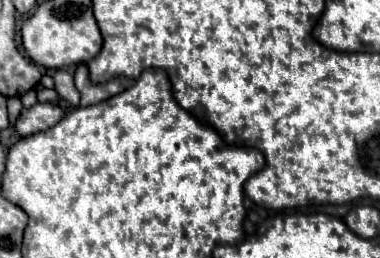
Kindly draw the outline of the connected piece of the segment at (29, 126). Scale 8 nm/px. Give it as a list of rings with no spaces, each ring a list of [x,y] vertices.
[[[52,102],[46,104],[34,104],[28,110],[22,110],[18,122],[16,122],[16,130],[20,136],[30,136],[42,130],[52,128],[54,124],[60,122],[60,118],[64,116],[64,108]]]

